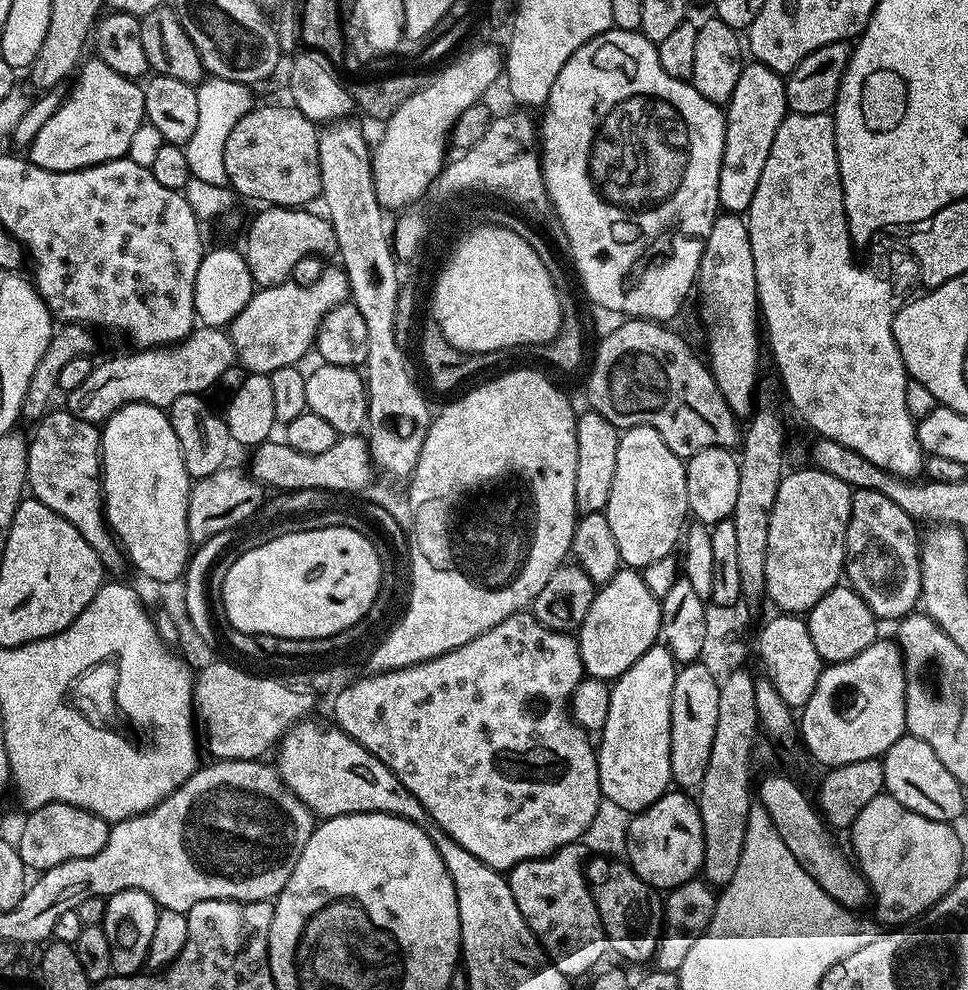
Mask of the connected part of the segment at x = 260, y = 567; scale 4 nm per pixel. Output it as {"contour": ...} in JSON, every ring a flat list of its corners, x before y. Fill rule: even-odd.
{"contour":[[326,526,318,530,302,530,298,534,282,534,282,538,274,538,274,542,266,542,254,550,244,552,236,560,232,561,230,570,224,579,224,609,226,618,239,632,255,638,258,634,274,634,278,638,298,638,309,640,310,638,330,638,340,632,348,632,367,614,380,592,380,579,384,576,384,568,380,565,380,552,373,541,367,540,362,534,358,534,356,528,346,526]]}

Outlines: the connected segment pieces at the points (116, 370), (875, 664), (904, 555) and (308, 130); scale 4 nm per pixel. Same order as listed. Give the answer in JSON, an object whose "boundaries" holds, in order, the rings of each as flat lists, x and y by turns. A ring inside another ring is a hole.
{"boundaries":[[[197,326,185,340,178,344,170,344,163,348,145,348,143,350,131,350,125,356,112,356,109,360,97,363,90,370,86,382,78,386,78,390,67,393,67,411,72,412,78,418,86,422,99,425,108,420,122,406,127,404,153,404,156,408,169,409,178,398,186,394,204,394,207,388,212,388,228,371,232,364,237,363,236,348,232,344,232,337,223,328,205,328]],[[878,638,862,654,821,671,818,686,798,716,799,739,809,757,825,769,875,760,906,732,906,678,900,645]],[[874,490,853,491,852,517,848,523,848,534,852,538,860,536,860,540,853,539,850,548,851,551,853,548,856,552,864,553,861,556,849,555,847,557,846,576,847,579,849,576,850,579,857,580,857,582,852,581,857,585,865,583,863,591,866,593,870,610,881,621,899,622,903,620,917,607,920,600,920,550,922,544,918,536,916,540,916,528,917,525,906,514,906,510,894,506,894,502,890,502,890,498,886,498,886,494,878,494]],[[268,104,265,108,256,106,235,123,226,139,225,164,228,184,237,197,249,196,261,200,261,205,277,208,298,208,308,206,312,199,320,196,322,174,318,162,320,134,317,125,306,119,297,108]]]}

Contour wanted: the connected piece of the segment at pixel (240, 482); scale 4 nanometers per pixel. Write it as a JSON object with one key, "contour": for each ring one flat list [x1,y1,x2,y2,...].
{"contour":[[232,467,219,468,214,474,191,485,188,494,188,538,193,545,205,544,214,534,235,528,260,509,262,485,252,479,247,471,239,472]]}

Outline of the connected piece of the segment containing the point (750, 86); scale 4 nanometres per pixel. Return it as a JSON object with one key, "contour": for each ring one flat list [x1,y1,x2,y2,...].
{"contour":[[755,62,745,63,742,74,738,74,738,86,734,86,734,94,726,105,728,125,718,178,718,198,725,213,747,213,750,202,754,202,758,178,762,178,770,146,774,146,774,134,789,113,784,82,781,73]]}

